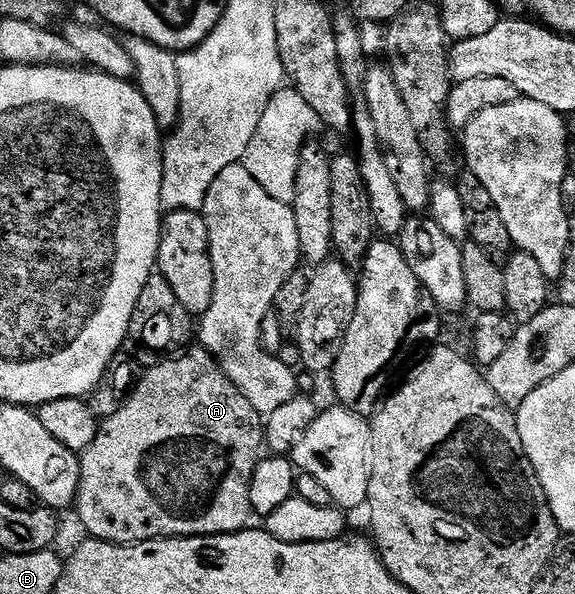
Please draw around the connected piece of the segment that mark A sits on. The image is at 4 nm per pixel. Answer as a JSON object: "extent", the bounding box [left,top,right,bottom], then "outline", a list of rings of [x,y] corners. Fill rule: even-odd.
{"extent":[75,349,263,543],"outline":[[[204,349],[186,350],[176,357],[166,357],[154,362],[149,372],[138,378],[127,402],[111,417],[107,417],[97,428],[95,441],[86,451],[80,452],[81,480],[77,490],[75,512],[81,518],[83,526],[94,539],[108,543],[146,543],[152,539],[184,539],[186,535],[230,535],[246,530],[249,519],[254,518],[251,505],[251,481],[258,463],[263,458],[263,416],[254,409],[251,401],[223,372],[216,358]]]}

